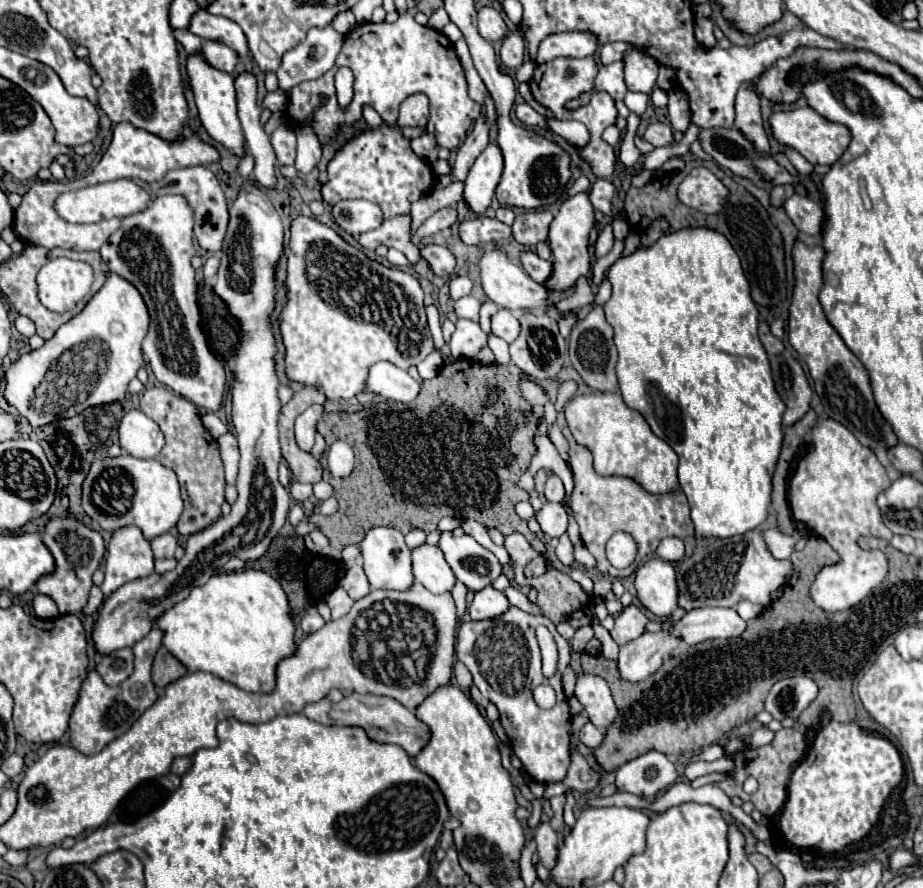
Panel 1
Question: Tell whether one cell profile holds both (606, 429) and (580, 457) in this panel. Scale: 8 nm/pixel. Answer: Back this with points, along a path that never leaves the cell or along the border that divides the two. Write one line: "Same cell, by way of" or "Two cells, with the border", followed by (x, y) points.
Two cells, with the border (564, 425), (568, 426), (571, 430), (577, 443), (587, 447), (593, 454), (593, 465), (599, 475), (628, 477), (633, 479), (647, 493), (654, 495)

